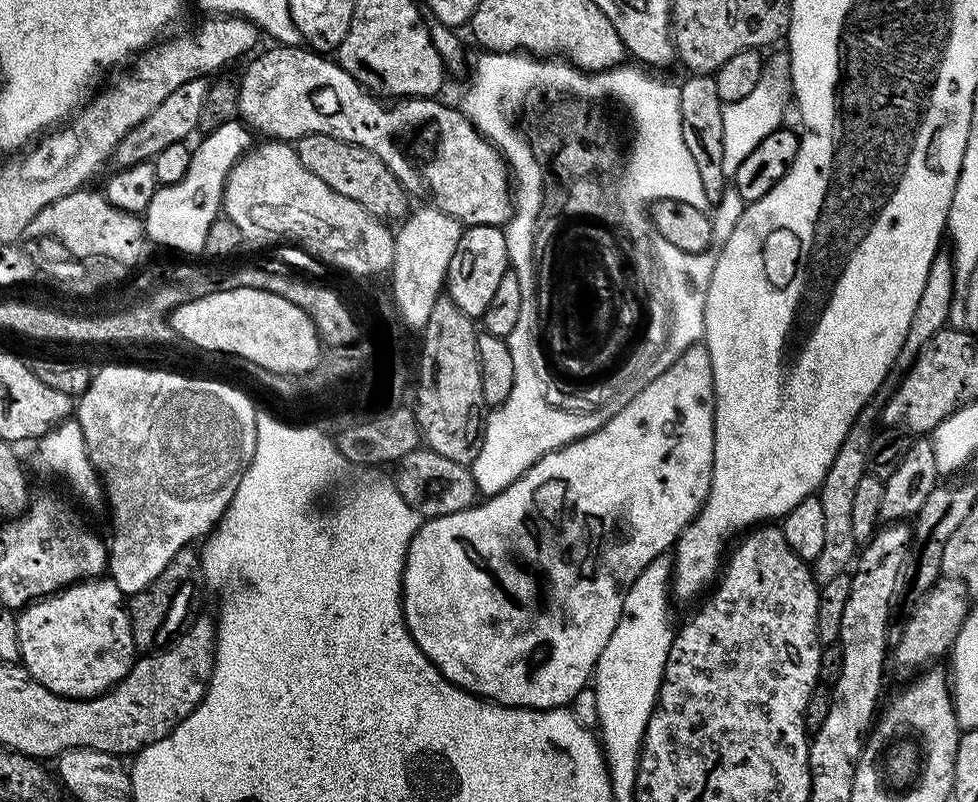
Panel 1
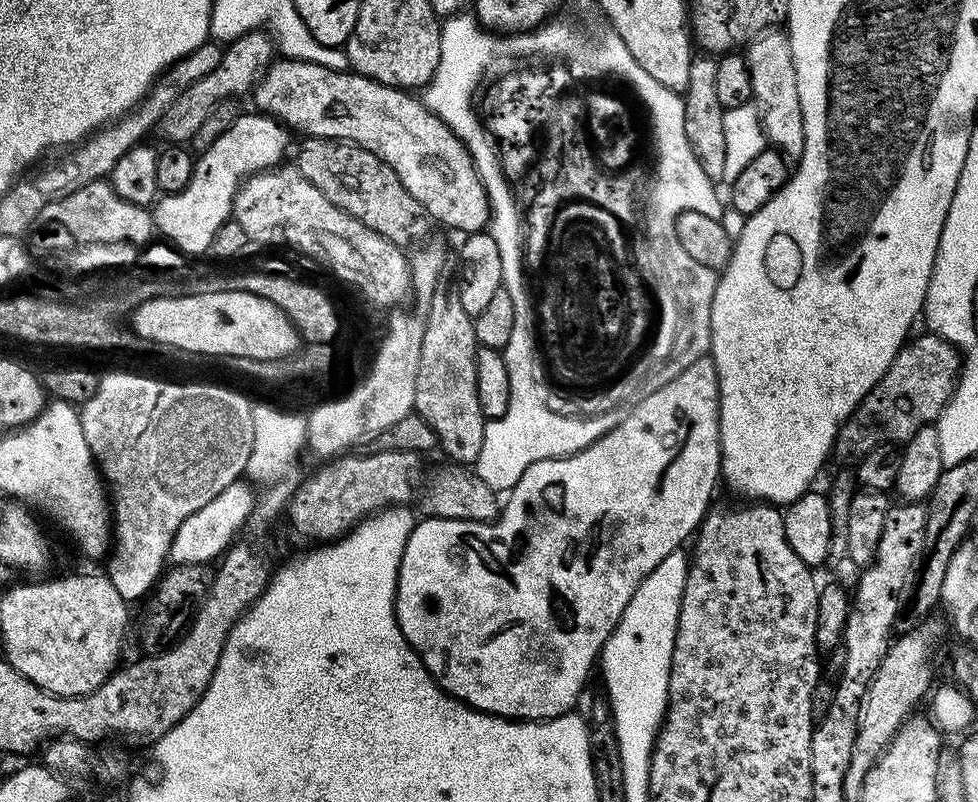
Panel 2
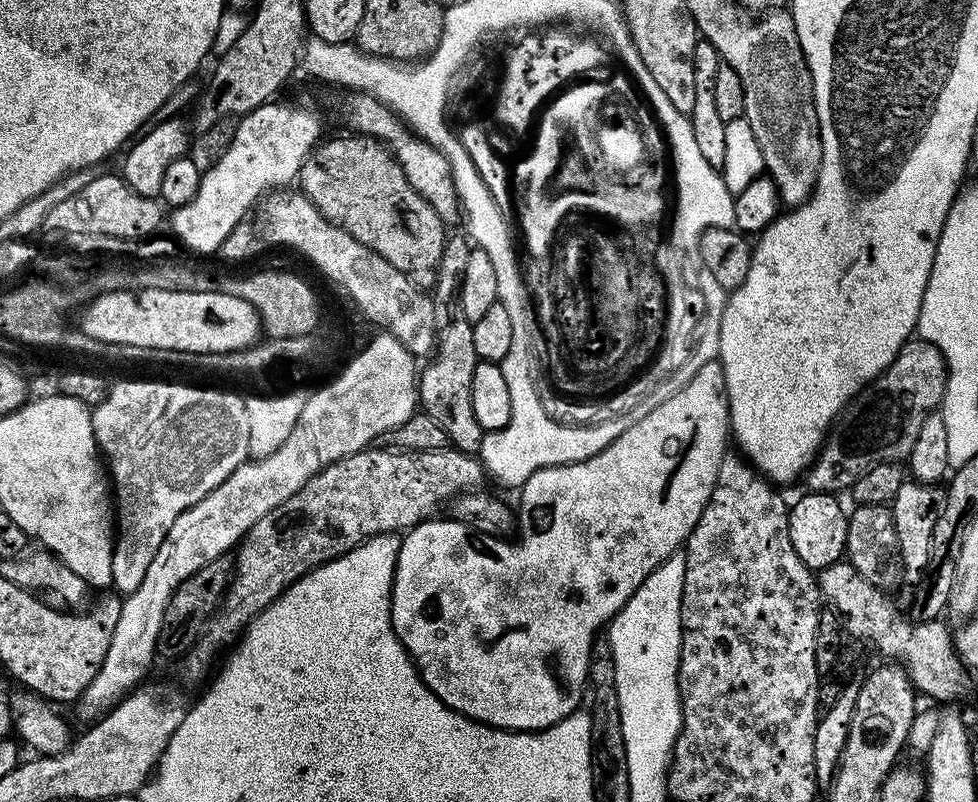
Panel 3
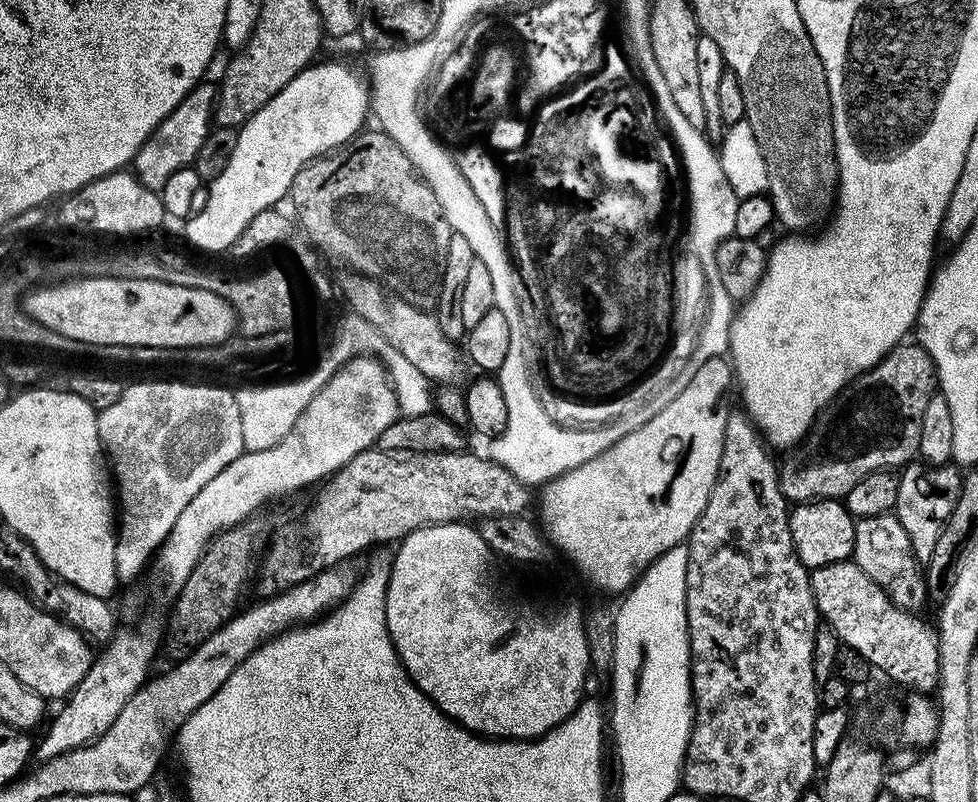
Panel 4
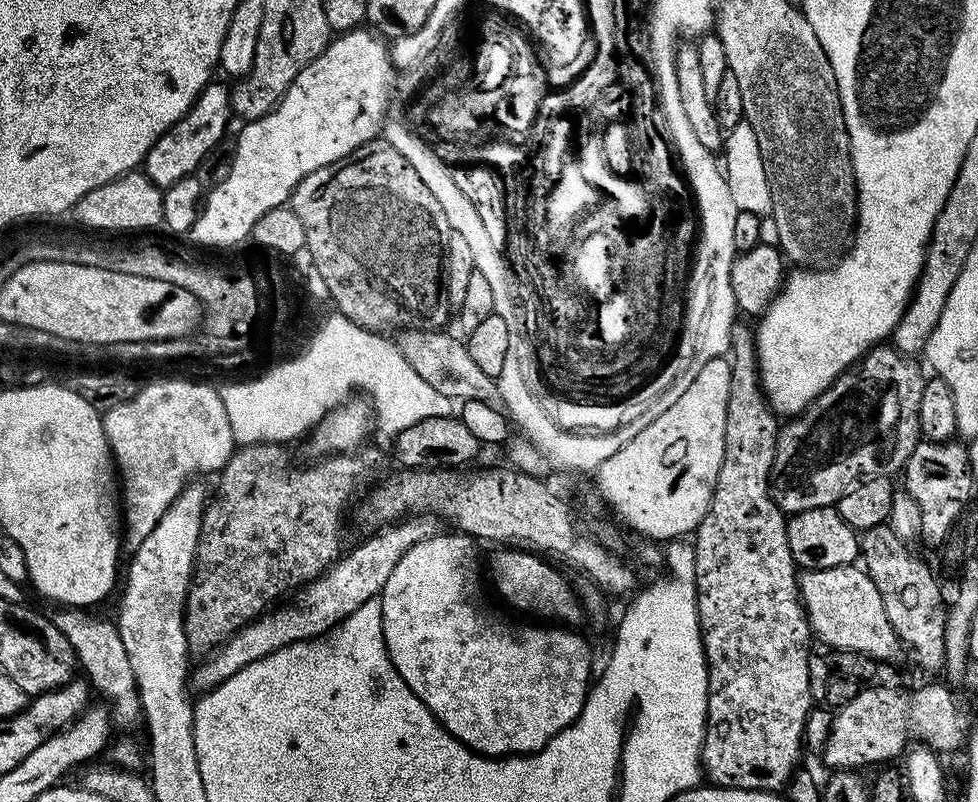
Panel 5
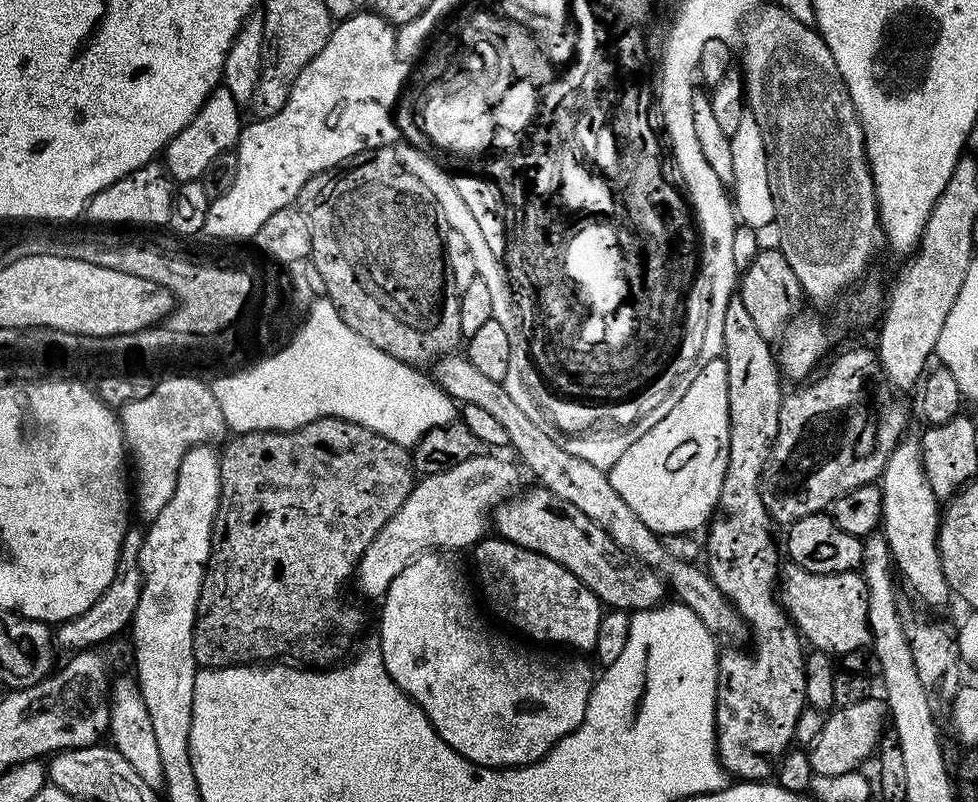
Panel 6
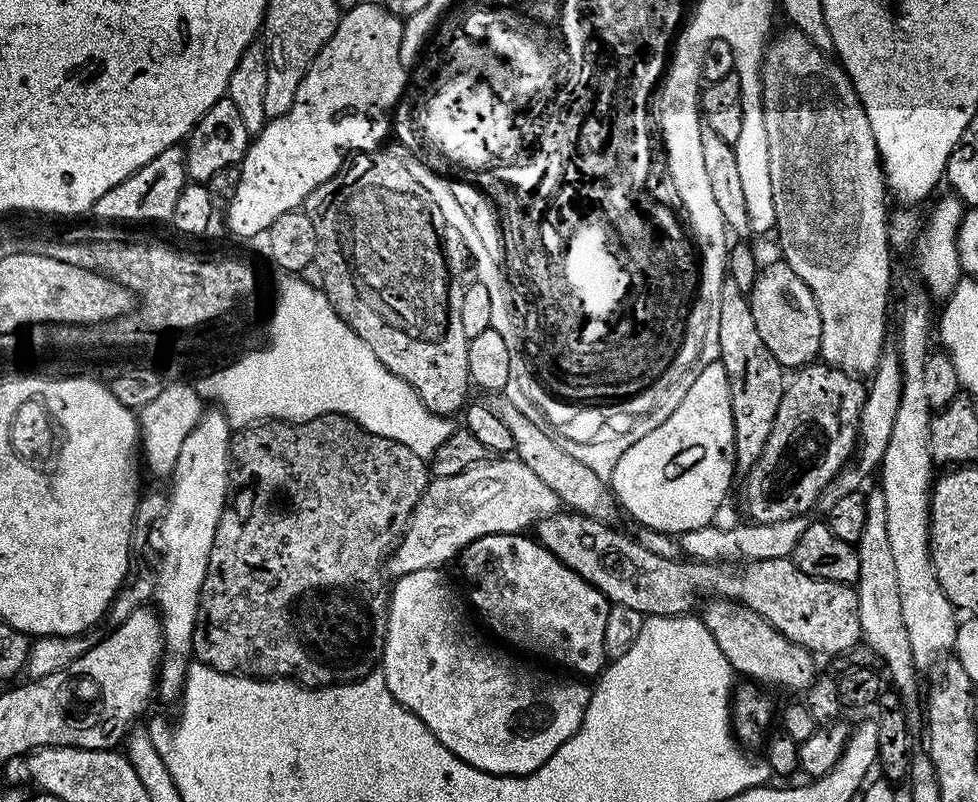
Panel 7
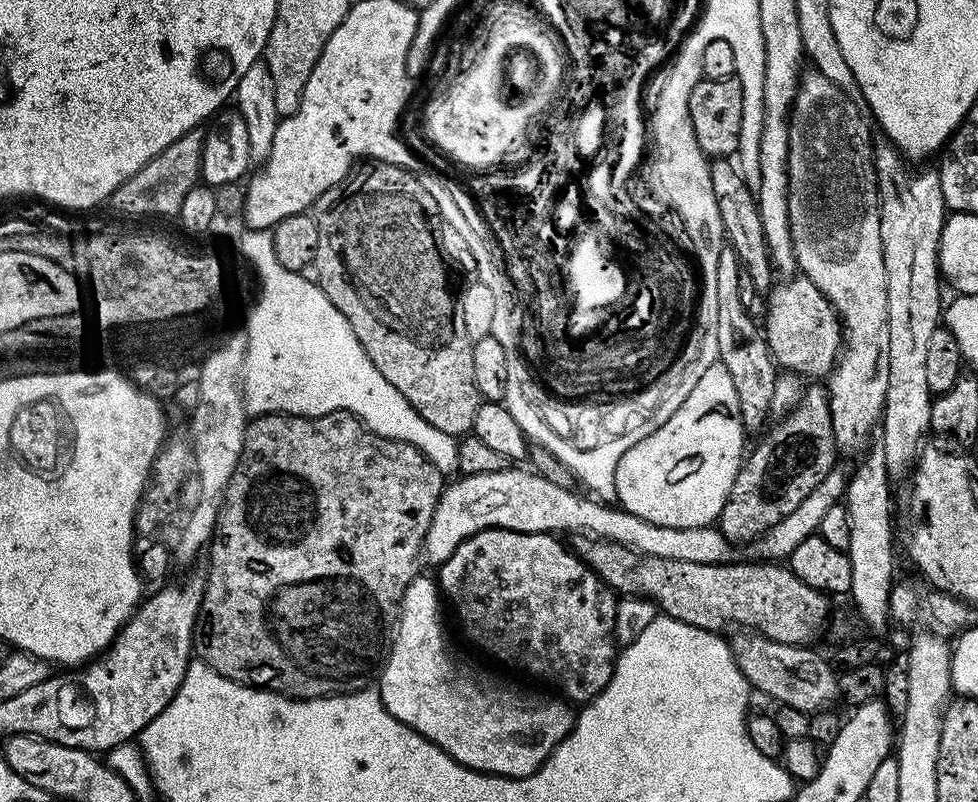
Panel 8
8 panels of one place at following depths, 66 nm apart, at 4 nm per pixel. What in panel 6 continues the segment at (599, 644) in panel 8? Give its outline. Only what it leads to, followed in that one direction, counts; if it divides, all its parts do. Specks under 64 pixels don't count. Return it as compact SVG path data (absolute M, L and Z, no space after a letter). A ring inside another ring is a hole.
M481 539L471 555L489 606L506 623L513 624L532 640L541 640L544 644L565 644L568 648L577 648L580 654L591 653L598 642L602 617L600 599L578 582L566 566L558 566L558 562L509 540L488 539Z

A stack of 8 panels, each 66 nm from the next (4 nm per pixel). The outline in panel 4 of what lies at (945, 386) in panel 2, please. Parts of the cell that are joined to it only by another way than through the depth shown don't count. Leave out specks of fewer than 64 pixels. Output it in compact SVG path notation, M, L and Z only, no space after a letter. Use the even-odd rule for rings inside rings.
M901 342L897 344L896 347L888 351L872 369L857 376L850 385L850 391L845 390L841 392L836 399L828 403L824 409L818 413L815 422L812 423L811 428L808 429L803 440L785 455L789 456L786 457L784 461L782 459L779 461L778 475L780 478L780 489L786 499L793 505L805 504L811 500L840 500L854 486L854 482L866 478L866 474L870 474L871 472L883 472L885 470L903 469L904 465L909 463L909 461L917 455L920 447L920 435L922 434L922 413L925 412L926 406L930 403L930 398L937 395L938 385L936 382L936 367L930 358L930 354L926 354L926 350L919 342L908 343L909 342Z

